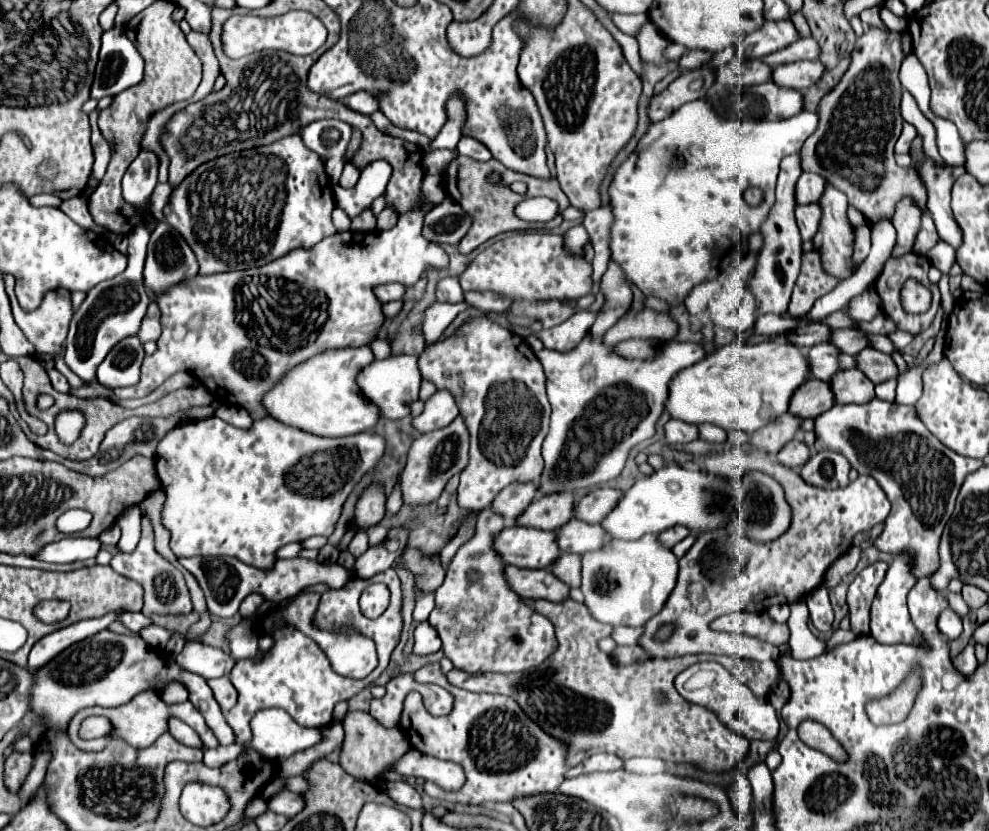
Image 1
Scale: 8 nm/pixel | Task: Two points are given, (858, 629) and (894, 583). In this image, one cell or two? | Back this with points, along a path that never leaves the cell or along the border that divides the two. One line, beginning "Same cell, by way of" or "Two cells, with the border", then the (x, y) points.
Two cells, with the border (870, 634), (870, 608), (879, 585), (884, 581), (890, 564)

